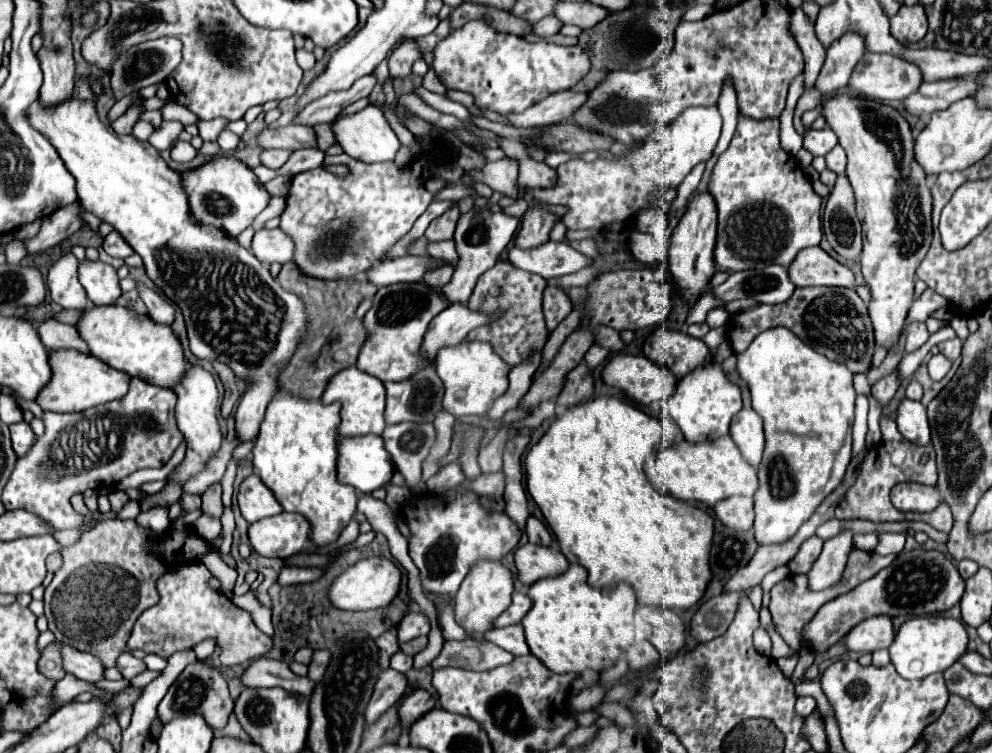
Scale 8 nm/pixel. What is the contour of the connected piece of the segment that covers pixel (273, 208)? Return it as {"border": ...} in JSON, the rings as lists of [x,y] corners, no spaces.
{"border":[[[272,196],[269,205],[255,218],[253,228],[259,231],[264,227],[266,221],[273,217],[279,217],[286,207],[286,199],[283,197]]]}

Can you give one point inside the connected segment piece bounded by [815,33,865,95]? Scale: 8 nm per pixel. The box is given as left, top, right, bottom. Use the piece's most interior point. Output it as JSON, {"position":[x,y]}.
{"position":[845,52]}

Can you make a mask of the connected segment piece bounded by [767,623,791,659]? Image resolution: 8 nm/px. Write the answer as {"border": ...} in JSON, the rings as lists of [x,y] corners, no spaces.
{"border":[[[771,623],[771,625],[769,625],[767,633],[769,633],[771,641],[773,641],[773,657],[775,657],[775,659],[779,659],[779,657],[783,657],[783,655],[791,655],[791,647],[783,641],[783,637],[779,635],[779,631],[777,631],[777,625],[775,625],[775,623]]]}

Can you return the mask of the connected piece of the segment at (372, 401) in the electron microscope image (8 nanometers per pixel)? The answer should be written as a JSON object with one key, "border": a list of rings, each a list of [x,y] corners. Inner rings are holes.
{"border":[[[355,365],[349,369],[343,369],[329,381],[329,389],[325,389],[323,401],[341,401],[341,437],[361,437],[361,435],[381,435],[387,427],[385,423],[385,387],[383,383],[369,375],[359,371]]]}

